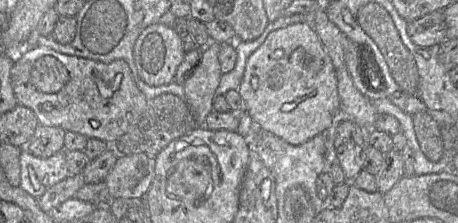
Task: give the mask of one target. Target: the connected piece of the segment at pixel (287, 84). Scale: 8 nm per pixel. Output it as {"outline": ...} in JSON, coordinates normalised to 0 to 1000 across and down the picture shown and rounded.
{"outline":[[[644,103],[590,143],[572,202],[544,251],[520,408],[535,462],[535,502],[546,516],[557,565],[598,601],[638,650],[662,646],[701,596],[714,596],[714,587],[723,583],[734,561],[745,525],[734,318],[721,251],[677,103]]]}

